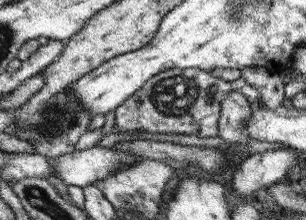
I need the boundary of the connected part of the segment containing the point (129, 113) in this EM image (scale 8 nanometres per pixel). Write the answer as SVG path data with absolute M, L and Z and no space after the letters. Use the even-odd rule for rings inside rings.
M168 69L151 76L144 84L128 95L114 109L114 128L121 132L153 132L170 134L195 134L200 138L214 136L217 132L217 120L220 101L230 91L242 93L250 106L258 104L259 92L245 83L242 78L236 81L224 81L200 69Z

